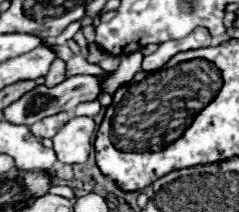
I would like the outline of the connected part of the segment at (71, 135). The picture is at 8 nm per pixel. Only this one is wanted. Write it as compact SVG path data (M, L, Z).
M72 117L56 135L54 151L62 163L84 163L92 151L92 135L96 123L90 117Z

